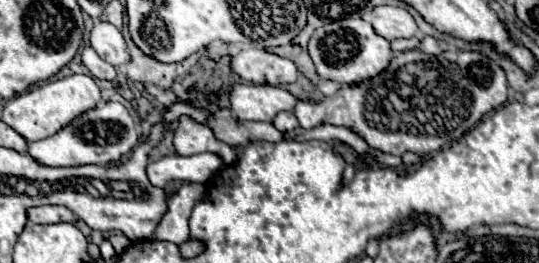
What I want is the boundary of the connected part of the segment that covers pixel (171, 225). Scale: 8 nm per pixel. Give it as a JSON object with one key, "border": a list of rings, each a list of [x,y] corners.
{"border":[[[184,183],[180,189],[168,199],[168,213],[164,215],[162,223],[156,227],[152,241],[170,241],[180,245],[190,237],[188,221],[192,209],[198,201],[206,197],[206,185],[202,183]]]}

